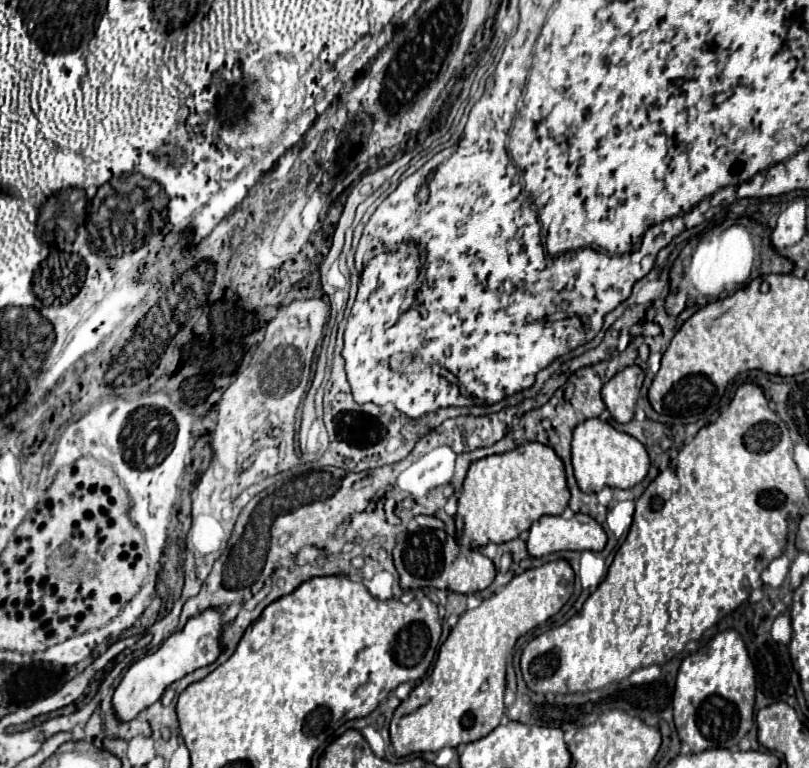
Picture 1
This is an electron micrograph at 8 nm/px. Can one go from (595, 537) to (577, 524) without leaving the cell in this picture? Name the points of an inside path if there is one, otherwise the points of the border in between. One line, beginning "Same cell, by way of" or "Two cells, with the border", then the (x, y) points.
Same cell, by way of (592, 529), (584, 529)

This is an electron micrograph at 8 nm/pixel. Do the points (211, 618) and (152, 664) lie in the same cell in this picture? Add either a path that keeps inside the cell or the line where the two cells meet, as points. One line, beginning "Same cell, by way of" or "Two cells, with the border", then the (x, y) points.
Same cell, by way of (161, 670)

